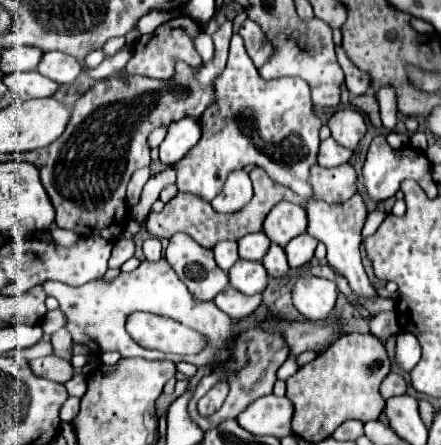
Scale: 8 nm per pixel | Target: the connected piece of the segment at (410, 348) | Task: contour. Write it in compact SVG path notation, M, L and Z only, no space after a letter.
M400 330L396 337L396 363L401 369L409 372L421 359L420 344L414 334L404 330Z

